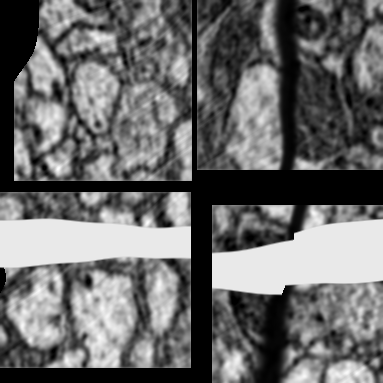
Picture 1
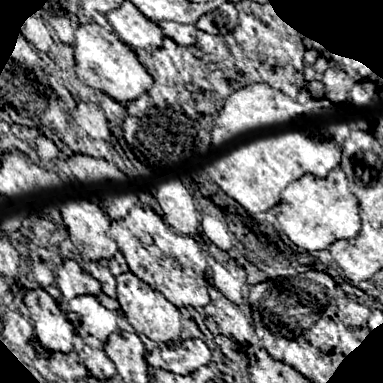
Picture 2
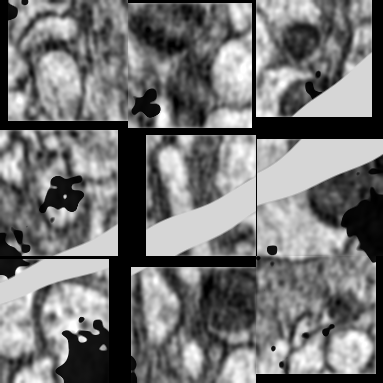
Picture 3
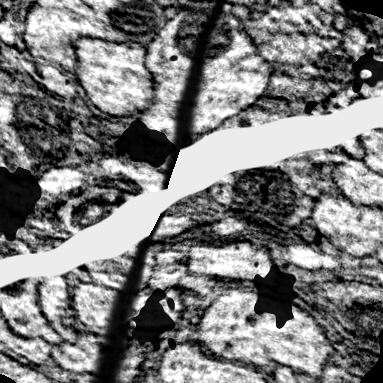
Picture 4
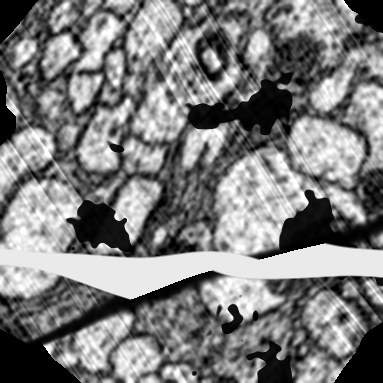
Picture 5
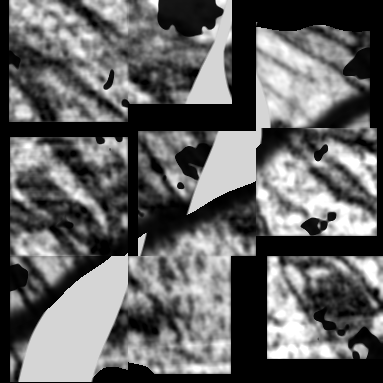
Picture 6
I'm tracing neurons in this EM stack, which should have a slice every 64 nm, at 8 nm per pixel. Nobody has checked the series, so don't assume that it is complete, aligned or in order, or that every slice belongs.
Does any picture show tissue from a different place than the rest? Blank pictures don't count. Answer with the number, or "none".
6

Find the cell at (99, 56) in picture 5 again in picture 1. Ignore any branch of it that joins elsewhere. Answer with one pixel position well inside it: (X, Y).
(48, 117)

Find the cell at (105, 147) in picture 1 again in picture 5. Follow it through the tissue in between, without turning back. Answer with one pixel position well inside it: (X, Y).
(134, 86)

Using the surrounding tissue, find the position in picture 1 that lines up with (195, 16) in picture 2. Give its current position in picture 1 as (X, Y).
(314, 358)

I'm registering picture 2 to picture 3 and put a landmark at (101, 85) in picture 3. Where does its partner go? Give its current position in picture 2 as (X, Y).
(182, 292)

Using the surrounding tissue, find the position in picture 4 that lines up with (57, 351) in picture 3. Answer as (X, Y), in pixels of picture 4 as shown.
(270, 357)

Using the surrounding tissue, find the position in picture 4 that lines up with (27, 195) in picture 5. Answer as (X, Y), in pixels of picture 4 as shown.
(227, 347)

